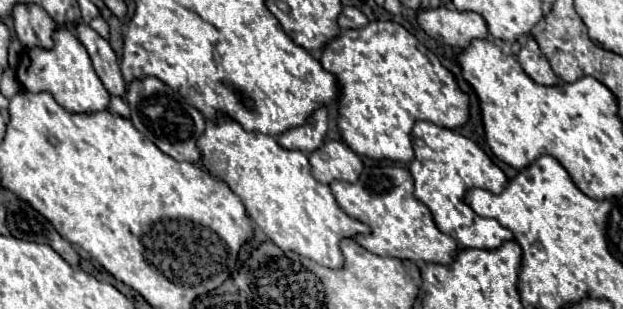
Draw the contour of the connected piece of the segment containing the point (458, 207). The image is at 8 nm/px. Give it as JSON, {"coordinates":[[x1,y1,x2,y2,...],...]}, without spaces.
{"coordinates":[[418,120,412,130,412,146,414,160,410,162,410,174,414,178,414,196,430,208,440,232,452,236,462,248,498,248,498,244,514,238,514,234,502,228,496,220,480,218,468,204,464,204,466,190,484,188,498,194,508,180,472,140,450,128]]}

